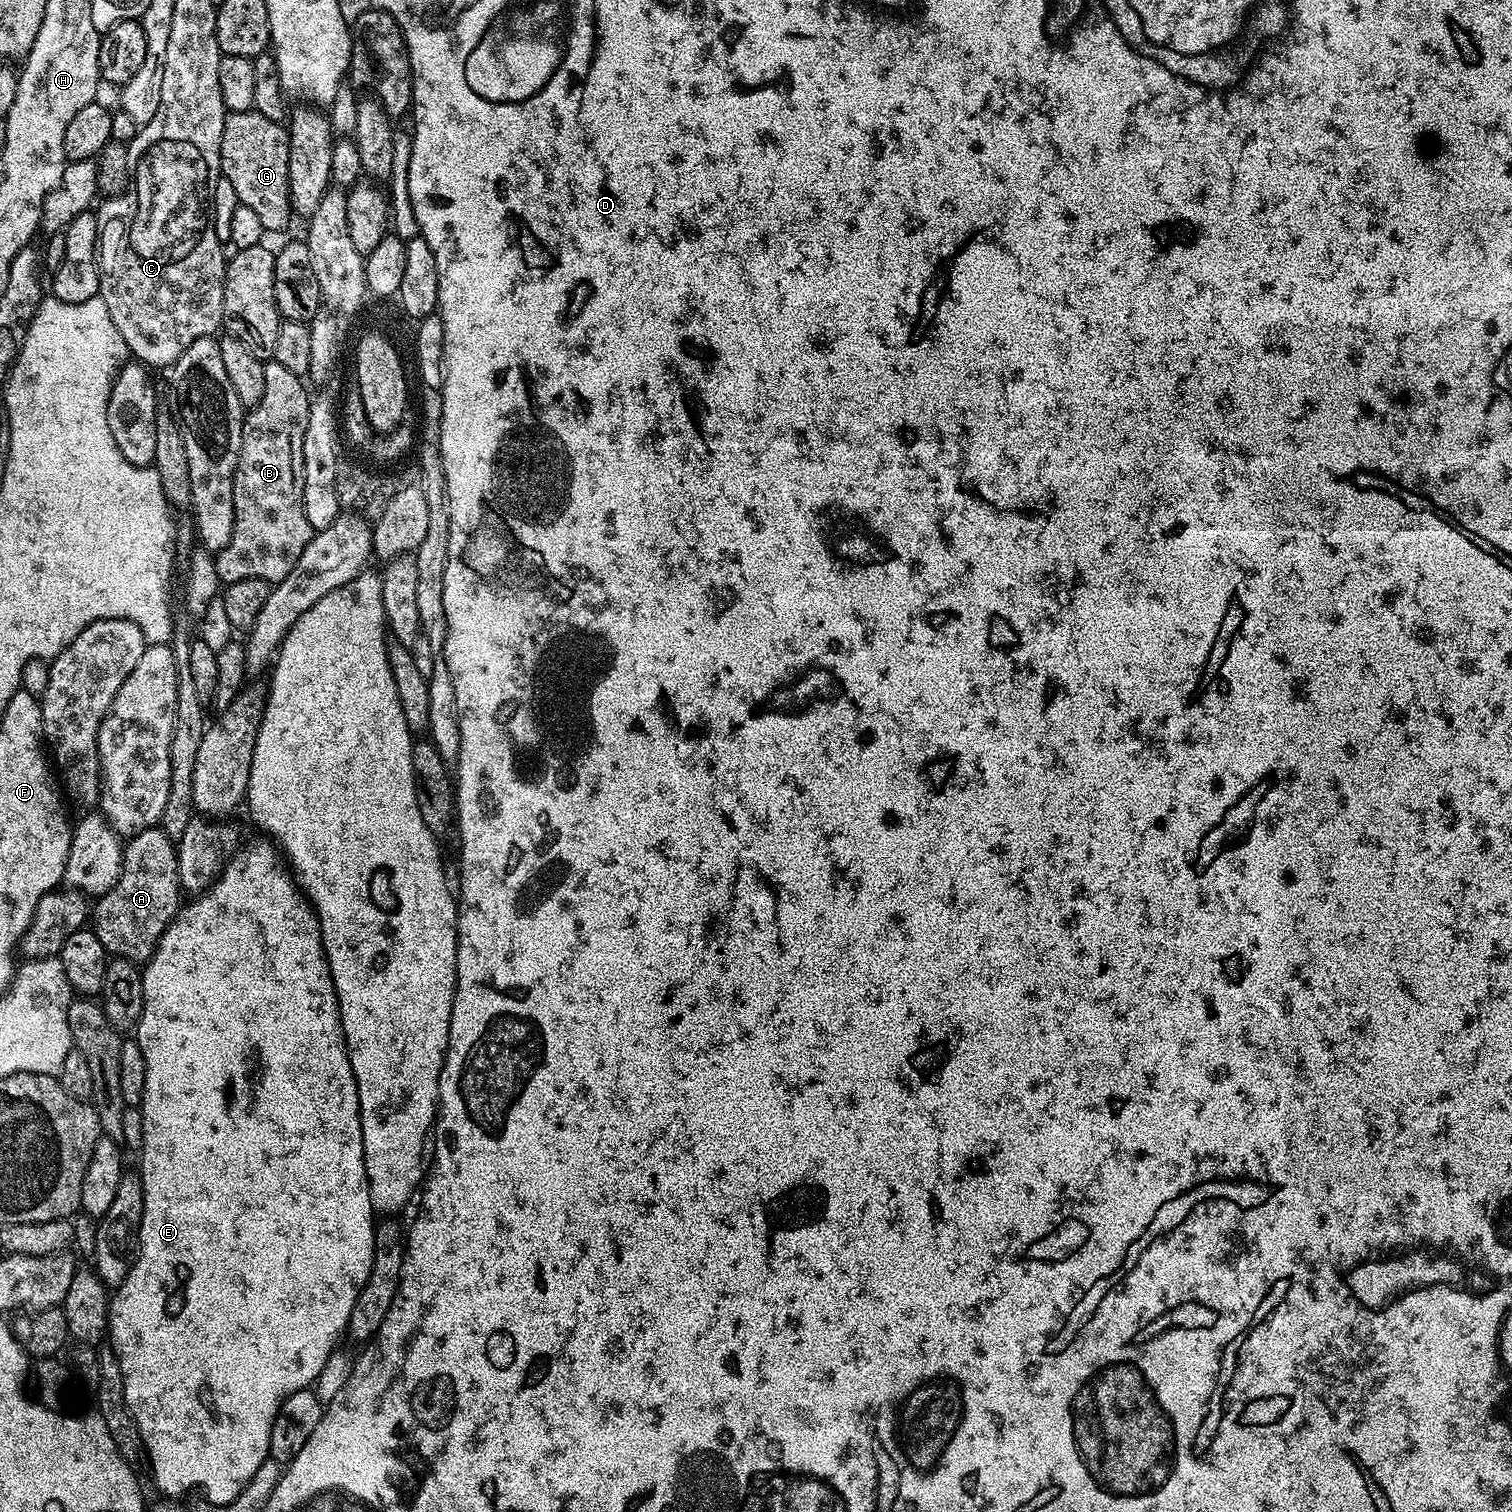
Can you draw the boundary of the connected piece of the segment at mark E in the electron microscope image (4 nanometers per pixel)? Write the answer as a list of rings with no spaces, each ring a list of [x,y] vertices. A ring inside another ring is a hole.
[[[256,840],[253,844],[245,843],[224,865],[220,875],[212,882],[211,888],[199,893],[195,898],[183,905],[176,917],[164,932],[156,953],[143,969],[144,974],[144,1009],[142,1018],[134,1029],[136,1045],[142,1050],[142,1058],[146,1058],[146,1090],[144,1091],[144,1147],[138,1167],[138,1175],[144,1191],[144,1213],[140,1227],[140,1251],[136,1254],[136,1261],[132,1264],[130,1274],[120,1284],[119,1288],[111,1293],[108,1301],[108,1336],[110,1347],[116,1352],[116,1360],[122,1370],[124,1379],[124,1401],[134,1414],[134,1422],[138,1422],[138,1430],[142,1434],[144,1451],[147,1463],[152,1463],[152,1480],[156,1488],[168,1498],[180,1498],[191,1488],[204,1488],[203,1495],[209,1504],[229,1504],[236,1500],[249,1478],[255,1474],[264,1461],[269,1459],[270,1430],[282,1402],[290,1398],[298,1390],[315,1385],[322,1366],[337,1351],[336,1344],[346,1332],[346,1322],[350,1318],[352,1303],[358,1298],[360,1287],[366,1282],[370,1265],[374,1262],[374,1246],[376,1245],[376,1224],[372,1211],[372,1199],[366,1178],[364,1165],[364,1143],[362,1142],[362,1122],[360,1121],[360,1103],[358,1102],[358,1086],[354,1078],[354,1070],[350,1066],[348,1047],[344,1041],[344,1031],[340,1021],[340,1007],[336,997],[336,987],[330,974],[328,959],[324,957],[324,943],[320,937],[320,918],[316,909],[312,907],[307,896],[304,895],[293,873],[286,867],[281,853],[275,843],[267,844],[264,840]]]

